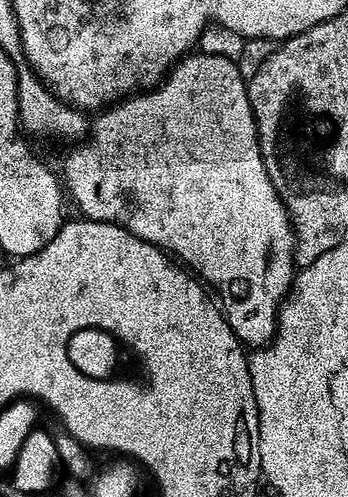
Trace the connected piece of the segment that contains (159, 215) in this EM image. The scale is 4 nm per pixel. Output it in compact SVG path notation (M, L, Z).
M199 50L193 51L172 65L172 71L164 77L159 86L121 99L115 107L111 110L101 111L96 118L97 120L93 124L91 121L90 135L83 143L76 146L81 146L81 148L74 149L64 160L64 180L68 183L68 192L72 195L73 202L80 207L79 215L90 220L104 220L108 224L121 224L138 238L164 249L181 265L191 269L215 293L222 305L224 316L228 319L228 325L232 327L232 333L240 339L241 344L252 350L259 350L271 344L272 338L276 334L276 316L280 312L281 304L284 303L284 297L291 289L294 273L298 268L295 261L296 233L292 230L284 203L281 202L279 194L274 190L274 186L266 174L266 166L262 162L260 143L256 132L256 119L250 110L248 86L242 78L235 60L206 54Z

